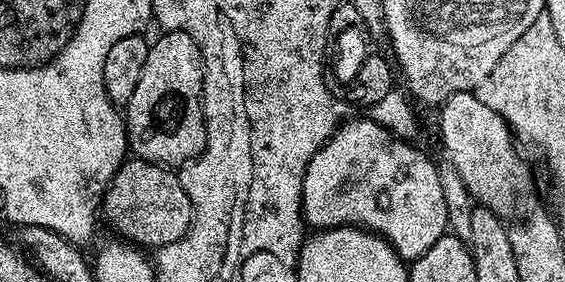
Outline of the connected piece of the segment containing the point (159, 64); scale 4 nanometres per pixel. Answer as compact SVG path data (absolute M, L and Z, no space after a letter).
M170 30L148 48L134 96L126 103L131 153L159 166L179 168L197 158L206 144L204 123L204 57L186 32Z

